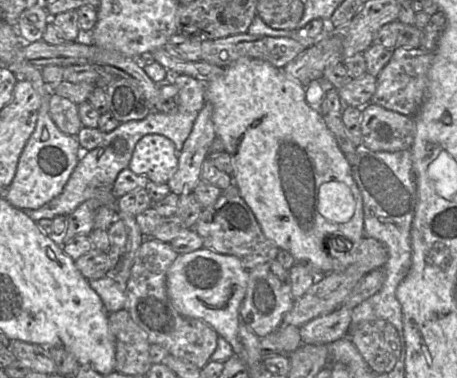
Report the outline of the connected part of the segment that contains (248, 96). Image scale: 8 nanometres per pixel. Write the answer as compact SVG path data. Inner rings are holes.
M242 57L225 67L222 75L208 83L205 102L213 107L215 134L222 139L225 152L232 158L233 183L252 210L264 236L279 249L288 251L295 262L305 262L314 272L333 272L333 260L328 252L327 240L338 236L351 243L346 250L358 247L365 236L362 197L352 177L351 165L325 124L322 113L307 103L305 87L288 77L283 69L276 68L267 61ZM331 181L344 183L355 200L353 216L345 223L332 223L318 211L320 186Z

